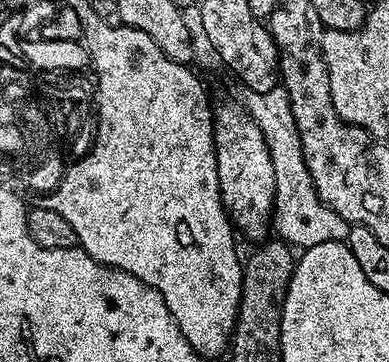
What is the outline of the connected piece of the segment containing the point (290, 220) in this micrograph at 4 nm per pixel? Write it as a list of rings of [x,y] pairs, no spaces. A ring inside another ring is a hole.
[[[277,84],[270,92],[249,93],[246,113],[250,115],[264,134],[272,162],[276,166],[276,205],[274,207],[274,230],[289,247],[307,248],[314,244],[344,242],[348,237],[350,223],[338,216],[318,196],[316,186],[300,147],[300,133],[296,131],[296,121],[290,108],[288,93],[283,85]]]

